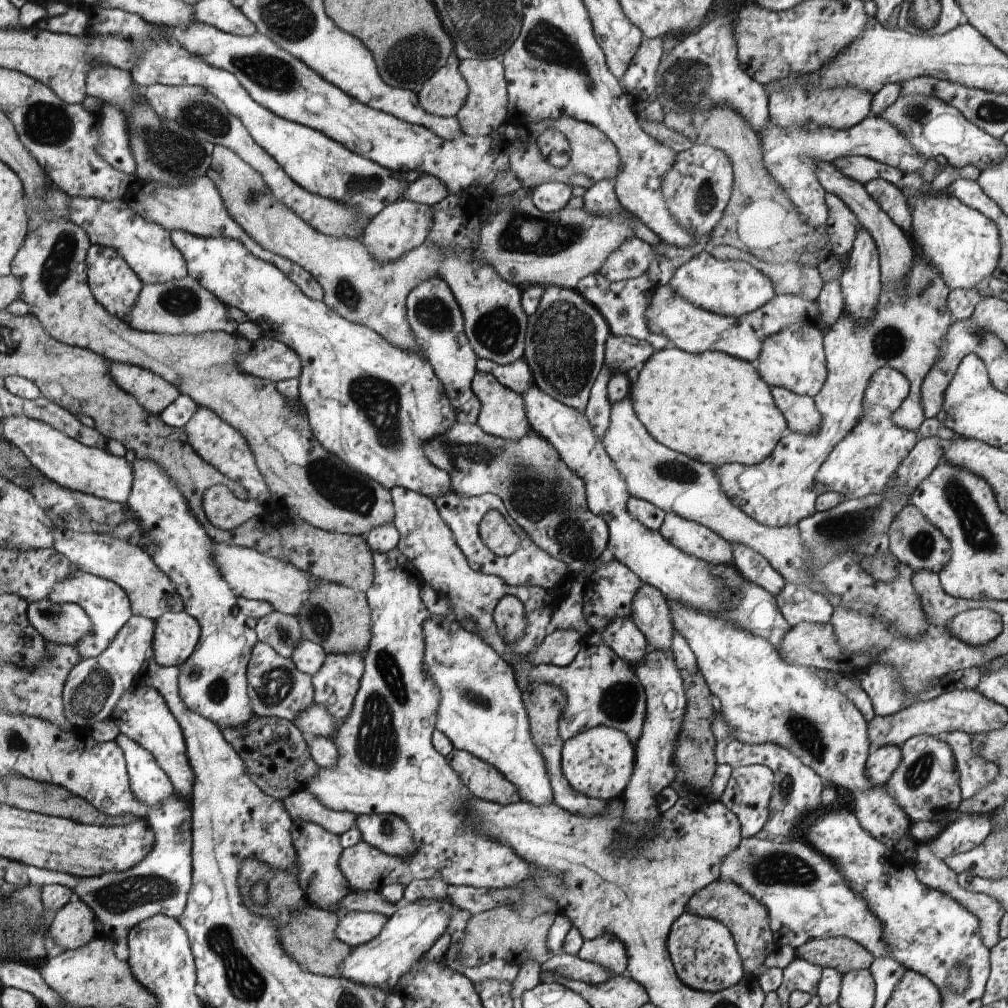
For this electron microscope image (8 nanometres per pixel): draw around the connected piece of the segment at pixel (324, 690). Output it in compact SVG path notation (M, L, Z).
M352 652L352 654L327 654L324 666L312 677L313 690L316 694L313 704L326 706L330 716L334 716L334 720L336 720L336 730L328 736L331 741L338 736L338 730L342 728L342 724L344 724L350 710L352 710L365 670L363 658L364 655L358 654L358 652Z

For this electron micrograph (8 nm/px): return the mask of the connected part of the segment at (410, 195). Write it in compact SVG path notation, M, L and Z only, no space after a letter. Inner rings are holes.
M428 174L419 176L409 186L406 186L402 200L432 207L434 204L441 203L447 195L449 195L449 188L445 182Z

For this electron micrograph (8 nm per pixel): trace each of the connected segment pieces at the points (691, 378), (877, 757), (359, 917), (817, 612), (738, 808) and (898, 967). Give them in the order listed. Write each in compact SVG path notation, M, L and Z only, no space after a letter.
M677 347L662 348L662 350L654 352L652 358L644 367L641 367L636 384L631 386L630 396L633 398L633 406L637 412L638 420L645 425L649 433L662 445L673 449L675 452L692 457L693 460L709 463L716 469L718 466L730 463L756 465L764 462L764 460L773 455L777 445L781 442L781 439L789 428L785 414L781 412L781 409L778 408L776 402L773 400L772 388L762 380L761 374L756 366L749 361L729 356L721 351L707 351L702 354L693 354L684 352L684 350Z
M889 745L874 749L866 760L868 778L874 784L885 784L890 780L890 776L894 774L894 770L898 768L900 762L902 762L900 746Z
M350 912L340 918L337 938L350 948L361 947L381 935L389 918L376 912Z
M785 582L778 594L777 604L791 628L800 622L830 623L833 614L832 604L824 594L792 582Z
M751 765L733 770L720 801L740 818L742 838L754 838L769 823L769 803L774 783L775 776L768 766Z
M878 958L874 959L874 963L869 967L874 978L876 986L876 1005L883 1006L888 996L891 995L894 988L902 980L902 976L908 972L908 968L904 964L900 964L894 958Z

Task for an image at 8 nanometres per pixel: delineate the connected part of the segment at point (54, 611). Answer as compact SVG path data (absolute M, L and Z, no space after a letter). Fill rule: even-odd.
M49 598L40 600L38 603L28 602L26 616L30 624L34 626L34 629L37 630L38 634L40 634L45 641L55 644L77 647L77 645L93 631L92 618L89 617L89 614L86 613L80 605L75 603L54 604Z

